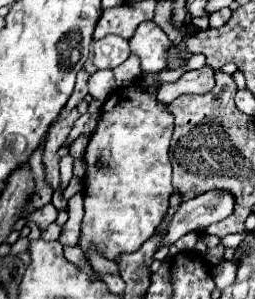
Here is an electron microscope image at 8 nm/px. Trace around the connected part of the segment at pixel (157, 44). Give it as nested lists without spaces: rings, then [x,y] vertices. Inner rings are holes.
[[[153,21],[139,25],[129,45],[131,51],[139,55],[143,73],[159,73],[167,67],[167,51],[171,47],[171,41]]]

